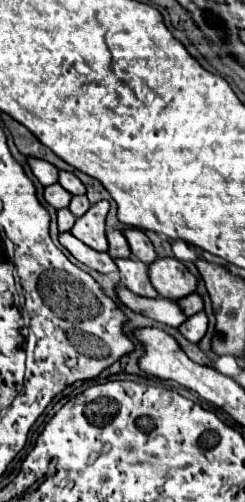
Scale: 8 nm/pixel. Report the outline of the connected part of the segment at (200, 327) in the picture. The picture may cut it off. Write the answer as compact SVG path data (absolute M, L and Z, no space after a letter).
M205 311L195 313L193 317L189 317L189 319L179 327L179 333L181 333L187 341L191 341L191 343L197 343L197 341L205 335L205 331L207 331L207 315L205 315Z

